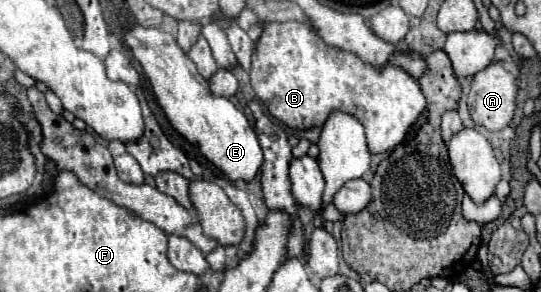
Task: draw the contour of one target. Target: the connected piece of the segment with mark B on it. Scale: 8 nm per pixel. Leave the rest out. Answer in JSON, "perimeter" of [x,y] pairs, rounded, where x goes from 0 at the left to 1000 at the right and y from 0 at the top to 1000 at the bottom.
{"perimeter":[[[553,72],[497,79],[486,99],[486,120],[468,188],[468,243],[460,250],[471,325],[494,360],[497,387],[516,414],[523,414],[527,428],[542,442],[571,442],[582,428],[593,435],[612,380],[652,387],[675,428],[686,524],[715,524],[730,510],[749,476],[756,435],[771,414],[771,401],[786,373],[782,312],[752,243],[734,229],[689,229],[682,216],[671,216],[656,182],[604,154],[582,113],[579,92]]]}

